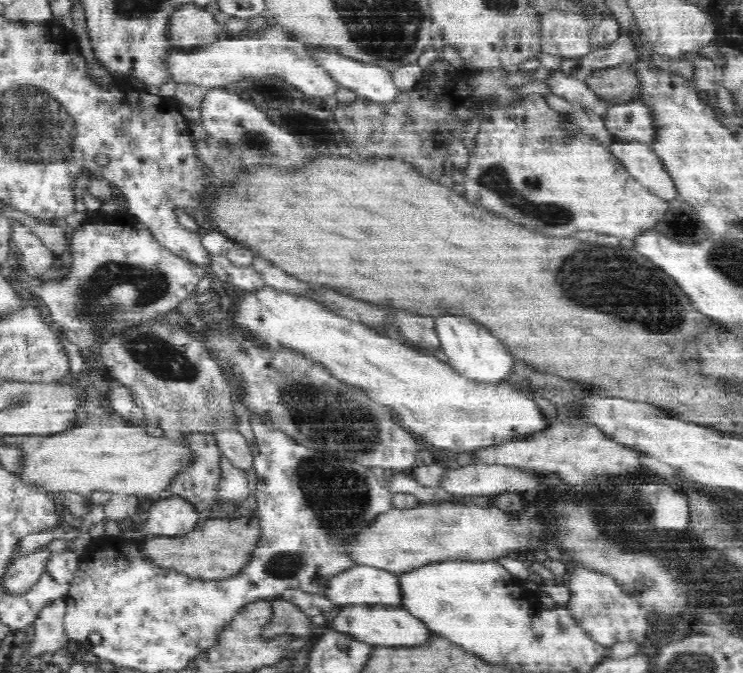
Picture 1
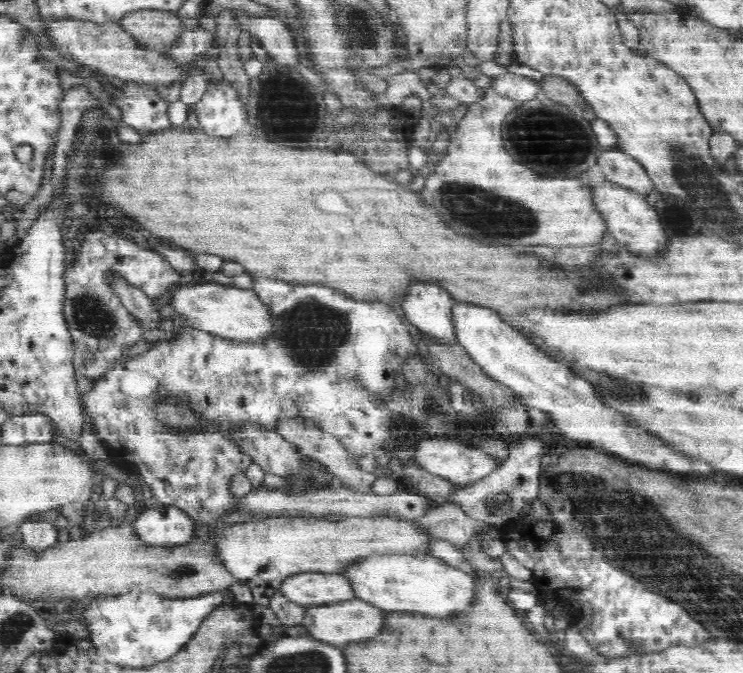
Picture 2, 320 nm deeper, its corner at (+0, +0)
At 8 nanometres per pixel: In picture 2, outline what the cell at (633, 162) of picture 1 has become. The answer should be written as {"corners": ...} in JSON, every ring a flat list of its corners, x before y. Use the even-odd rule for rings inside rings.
{"corners":[[617,147,602,149,601,152,598,162,606,181,638,194,654,190,654,181,637,158]]}

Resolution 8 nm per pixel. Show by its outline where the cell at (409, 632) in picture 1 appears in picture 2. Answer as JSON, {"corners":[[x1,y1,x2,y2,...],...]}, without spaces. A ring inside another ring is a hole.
{"corners":[[354,599,344,602,337,602,334,605,320,605,310,607,304,615,301,624,312,635,322,642,328,644,350,644,350,642,362,642,376,638,386,622,386,612,382,608,372,606,370,602,362,599]]}

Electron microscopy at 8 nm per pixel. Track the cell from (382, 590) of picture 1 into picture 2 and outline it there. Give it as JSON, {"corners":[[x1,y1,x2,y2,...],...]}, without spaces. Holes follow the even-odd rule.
{"corners":[[296,573,289,576,280,589,290,600,308,608,357,598,356,586,345,573]]}

